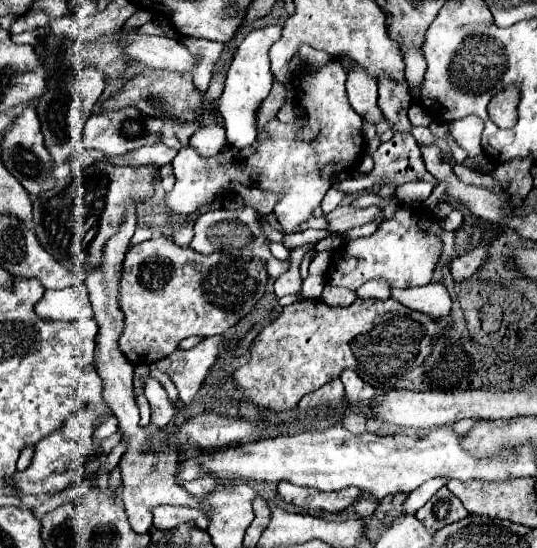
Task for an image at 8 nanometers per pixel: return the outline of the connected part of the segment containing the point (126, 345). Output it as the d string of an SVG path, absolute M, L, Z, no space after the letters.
M163 235L141 245L129 247L119 277L119 307L125 315L125 329L119 337L119 349L133 365L151 365L177 349L177 343L191 335L211 337L227 331L243 319L263 297L267 283L265 263L259 259L237 259L229 255L201 255L191 247L179 247Z

